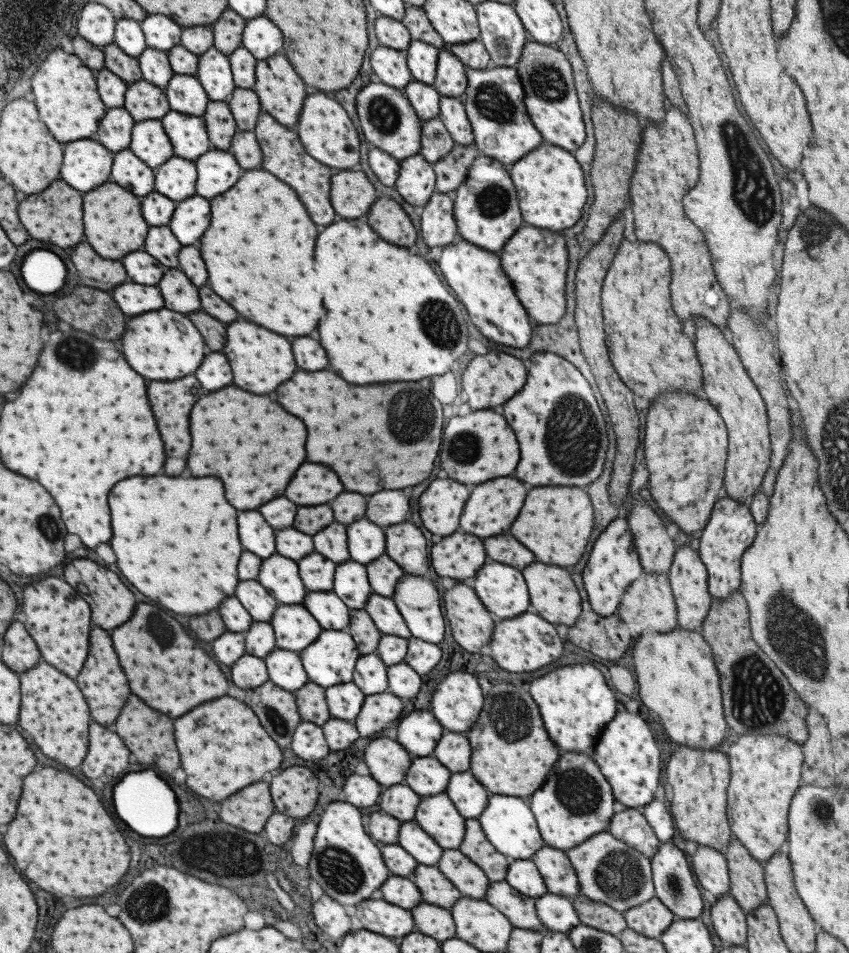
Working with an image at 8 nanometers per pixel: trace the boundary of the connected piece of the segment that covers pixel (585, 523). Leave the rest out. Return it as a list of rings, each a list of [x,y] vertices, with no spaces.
[[[569,486],[531,488],[509,532],[527,550],[531,550],[539,562],[571,566],[585,552],[587,536],[591,532],[591,504],[587,500],[587,494],[579,488]]]

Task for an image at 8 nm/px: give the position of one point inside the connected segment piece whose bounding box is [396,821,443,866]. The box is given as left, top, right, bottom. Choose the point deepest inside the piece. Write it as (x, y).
(411, 838)

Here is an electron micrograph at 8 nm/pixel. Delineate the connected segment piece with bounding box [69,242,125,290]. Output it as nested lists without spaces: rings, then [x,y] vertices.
[[[85,242],[77,244],[69,258],[77,270],[79,280],[83,280],[85,286],[111,290],[113,286],[121,284],[125,278],[125,272],[119,262],[97,256]]]

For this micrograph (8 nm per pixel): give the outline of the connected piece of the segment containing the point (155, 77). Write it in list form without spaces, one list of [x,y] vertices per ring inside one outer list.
[[[146,46],[136,59],[142,79],[160,89],[164,89],[174,75],[169,66],[167,51],[155,50]]]

